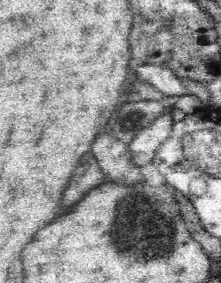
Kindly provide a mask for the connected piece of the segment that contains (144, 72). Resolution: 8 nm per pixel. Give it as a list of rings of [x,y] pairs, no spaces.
[[[137,64],[137,81],[154,86],[167,97],[178,98],[185,95],[181,79],[169,68],[156,64]]]

